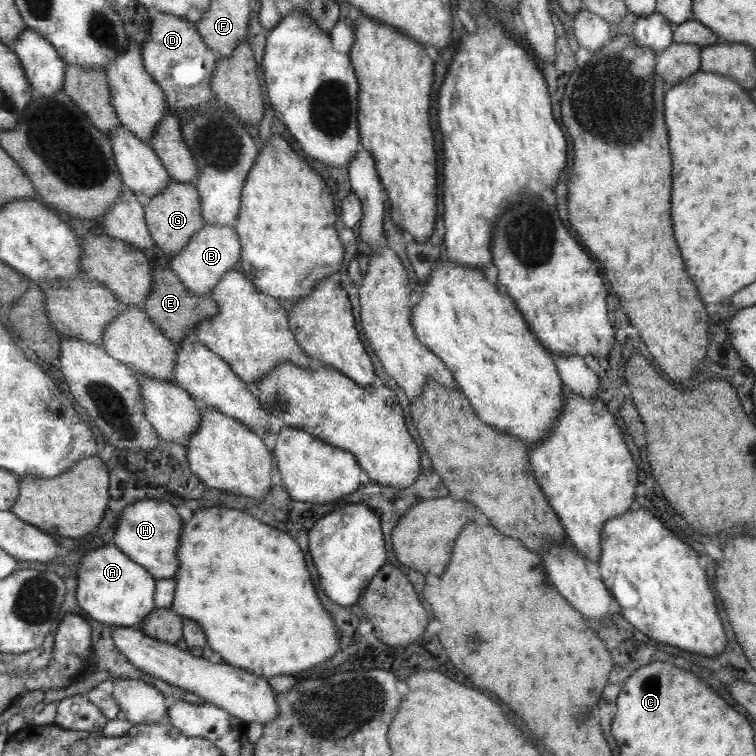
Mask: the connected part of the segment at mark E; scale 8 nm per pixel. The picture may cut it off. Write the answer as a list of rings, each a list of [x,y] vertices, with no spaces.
[[[157,265],[153,270],[153,290],[148,294],[147,302],[141,309],[153,322],[160,326],[160,329],[168,335],[173,342],[181,343],[187,339],[188,334],[194,332],[195,325],[199,321],[213,317],[217,314],[219,307],[211,300],[211,297],[193,295],[180,281],[180,278],[170,269],[160,268]]]

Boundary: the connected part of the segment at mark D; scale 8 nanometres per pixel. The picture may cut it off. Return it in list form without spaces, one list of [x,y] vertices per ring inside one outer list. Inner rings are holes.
[[[157,13],[152,19],[149,18],[147,24],[150,26],[147,29],[149,36],[138,45],[143,55],[144,69],[160,85],[167,107],[181,110],[199,102],[218,104],[210,88],[218,57],[200,38],[196,25],[183,17],[163,13]]]

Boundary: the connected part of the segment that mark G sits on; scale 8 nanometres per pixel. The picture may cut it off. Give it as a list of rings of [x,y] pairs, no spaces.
[[[169,180],[161,193],[145,198],[143,206],[145,219],[151,238],[155,245],[162,251],[177,255],[188,245],[189,240],[196,235],[204,225],[203,210],[200,202],[200,194],[194,185]]]

